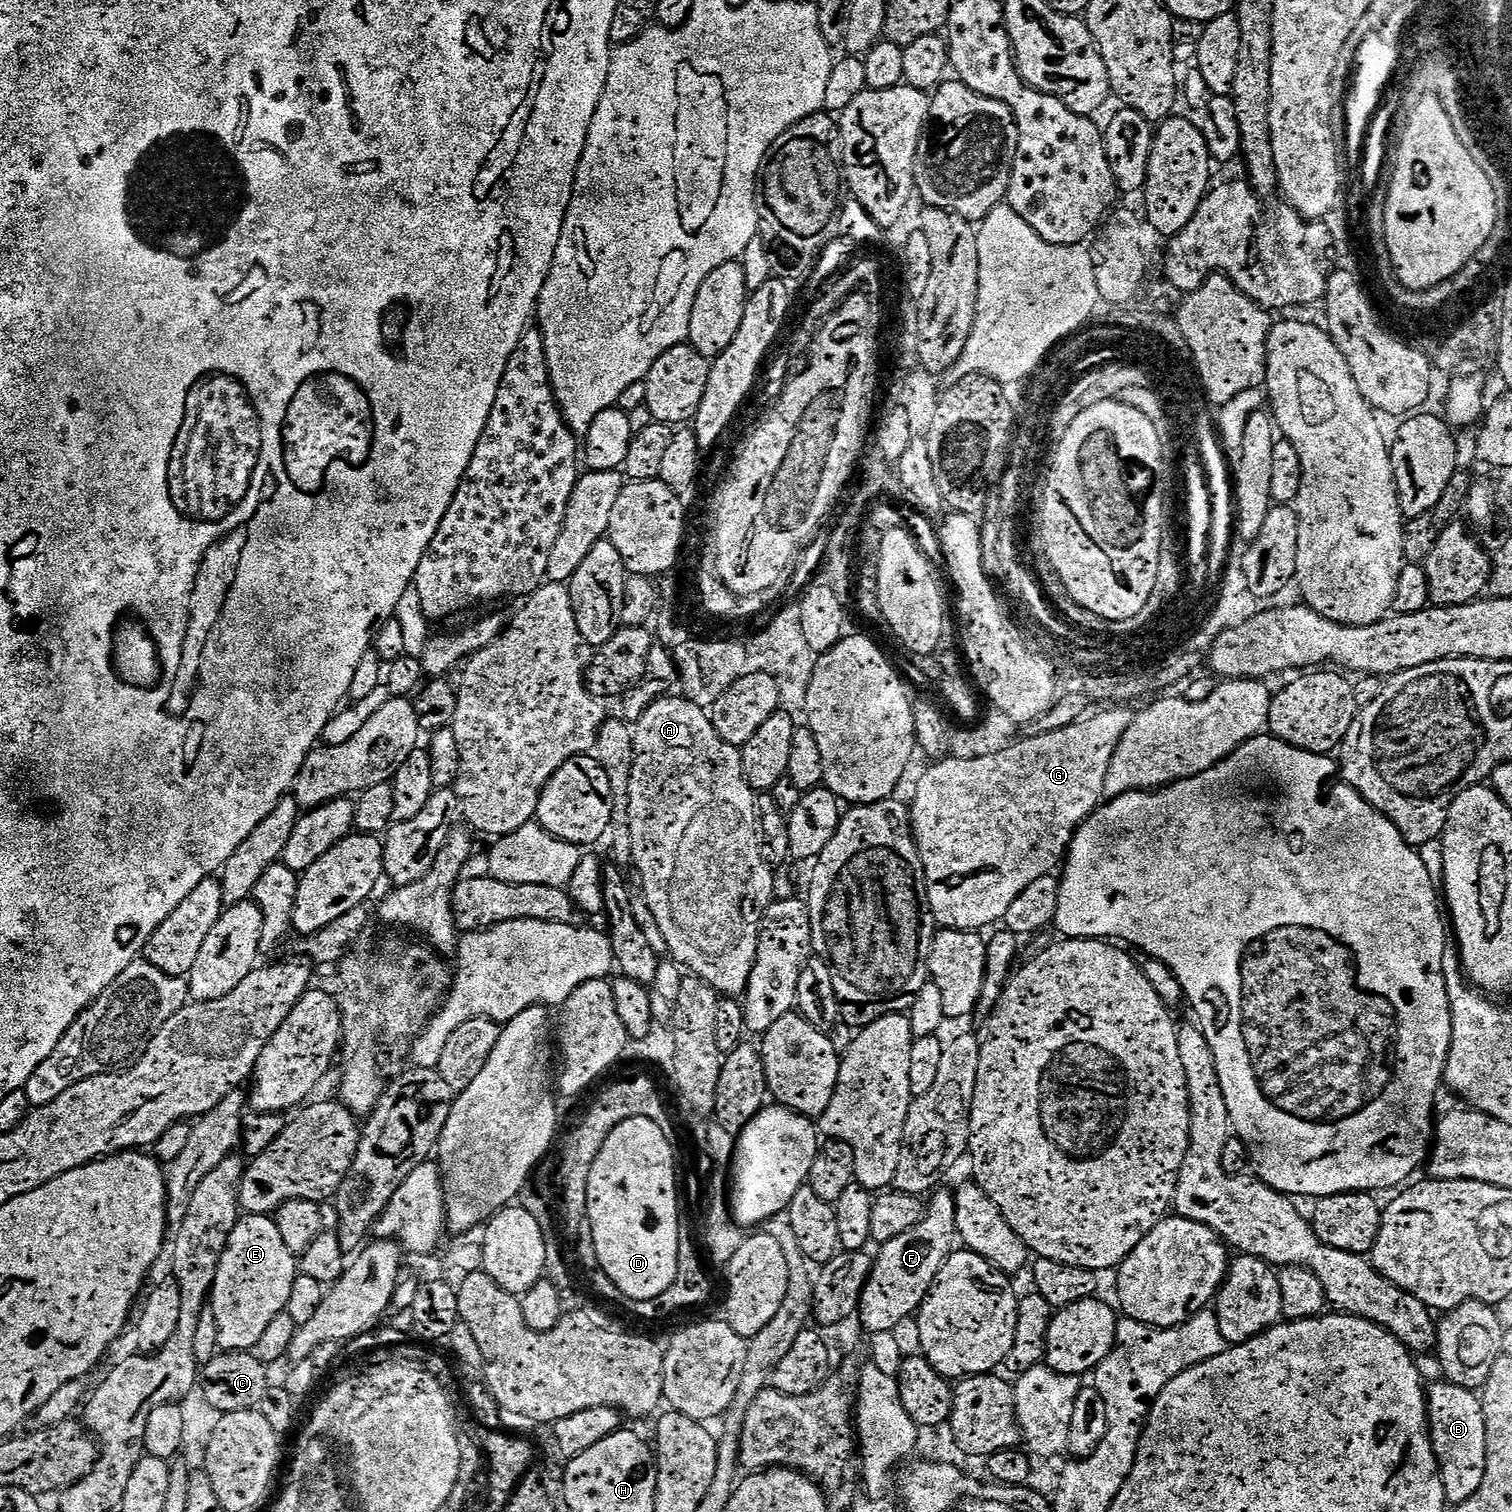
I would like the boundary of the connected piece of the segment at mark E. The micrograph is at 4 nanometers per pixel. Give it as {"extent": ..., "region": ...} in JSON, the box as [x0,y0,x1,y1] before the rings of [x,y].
{"extent":[210,1215,298,1351],"region":[[[241,1215],[220,1259],[216,1280],[212,1283],[210,1293],[210,1311],[216,1319],[215,1339],[223,1351],[255,1349],[257,1342],[265,1334],[266,1328],[285,1311],[284,1307],[288,1308],[291,1305],[291,1294],[298,1281],[296,1260],[298,1260],[297,1253],[292,1252],[290,1246],[286,1246],[271,1215]]]}

